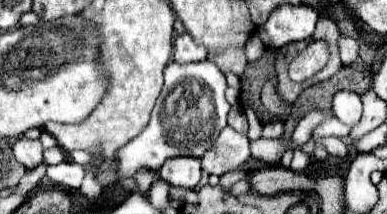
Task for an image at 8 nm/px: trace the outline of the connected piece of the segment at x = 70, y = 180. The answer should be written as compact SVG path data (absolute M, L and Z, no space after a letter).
M63 161L59 165L47 167L47 171L45 171L47 179L51 179L53 183L67 187L67 189L79 189L83 175L85 175L85 167L71 163L71 161Z

